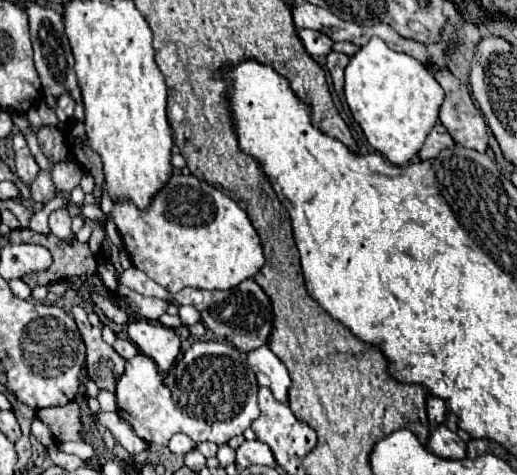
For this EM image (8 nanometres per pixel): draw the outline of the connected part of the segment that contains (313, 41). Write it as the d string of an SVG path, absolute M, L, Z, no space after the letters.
M301 28L301 30L297 30L297 32L299 32L299 38L301 38L305 50L307 50L313 58L317 58L317 56L327 56L327 54L333 50L333 44L335 44L335 42L333 42L327 34L315 32L315 30L307 30L307 28Z

